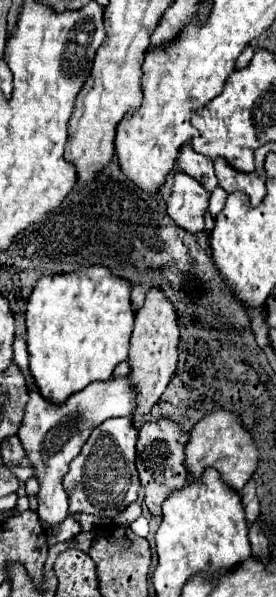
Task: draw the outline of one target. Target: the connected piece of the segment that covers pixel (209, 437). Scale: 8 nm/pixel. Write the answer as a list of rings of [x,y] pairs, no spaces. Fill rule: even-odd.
[[[214,410],[208,416],[204,416],[190,432],[190,440],[184,448],[186,454],[186,470],[190,480],[200,480],[206,468],[214,468],[220,472],[220,478],[226,486],[230,486],[234,492],[240,492],[244,484],[252,478],[256,466],[258,466],[258,448],[254,446],[252,436],[242,428],[240,418],[226,410]]]

